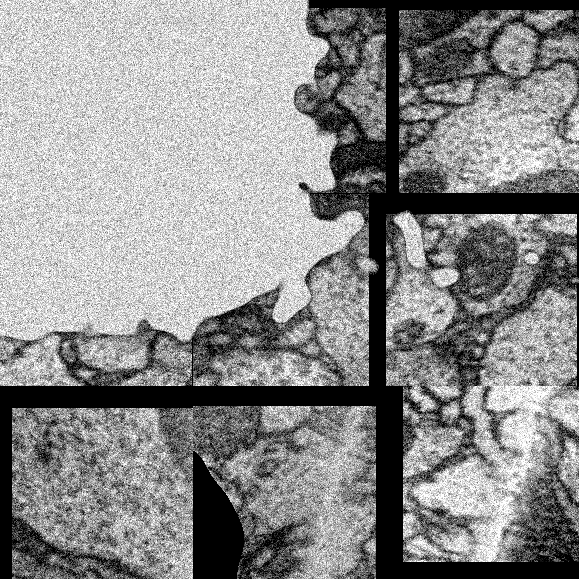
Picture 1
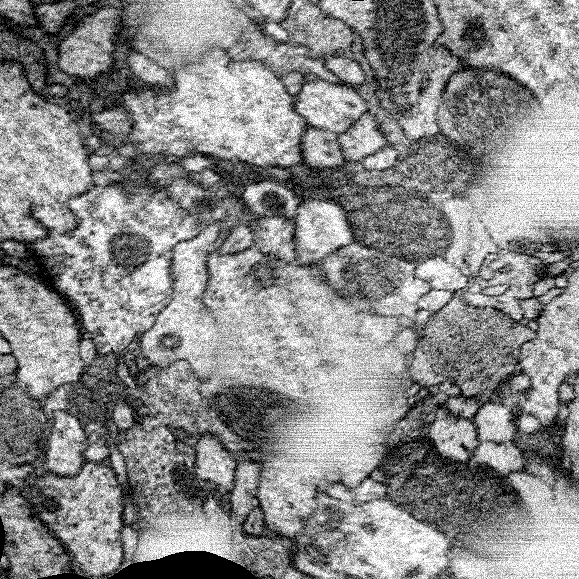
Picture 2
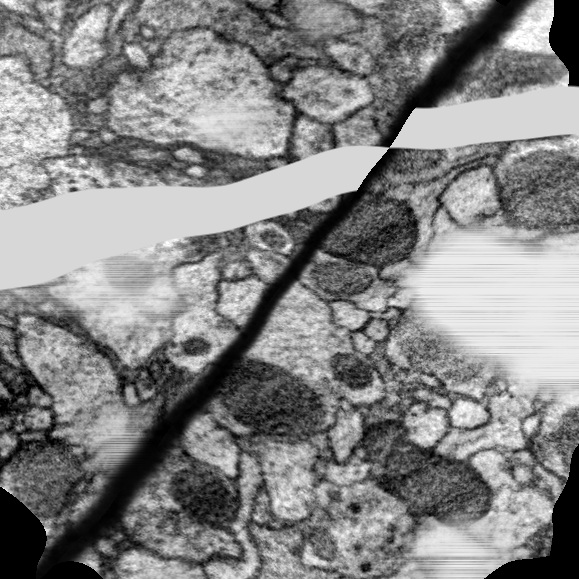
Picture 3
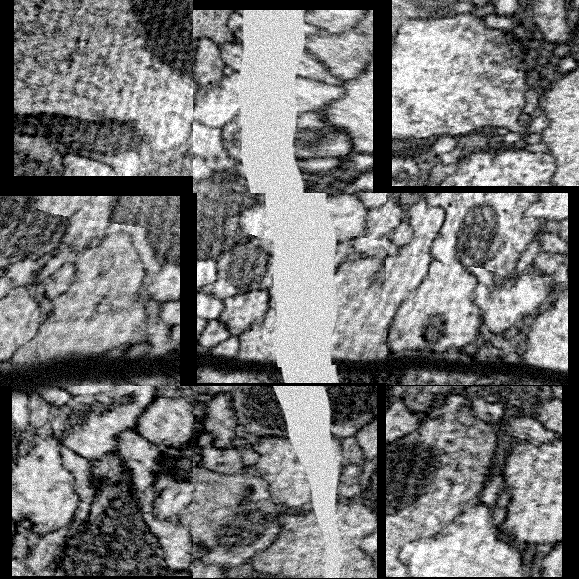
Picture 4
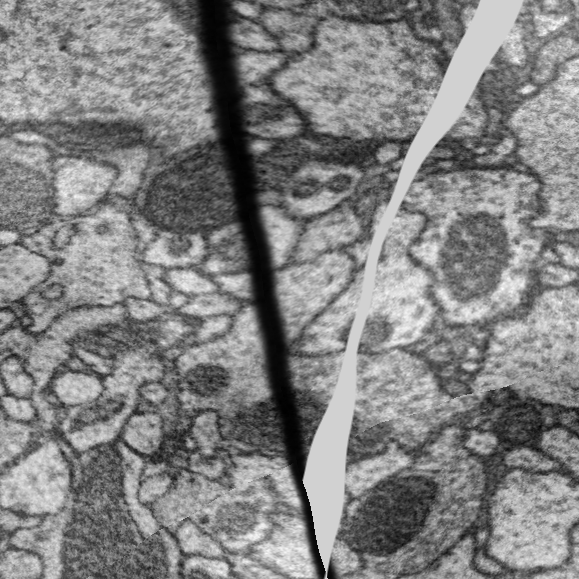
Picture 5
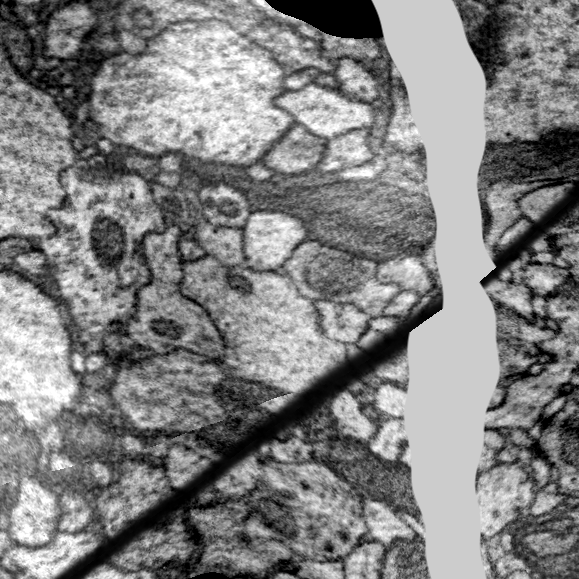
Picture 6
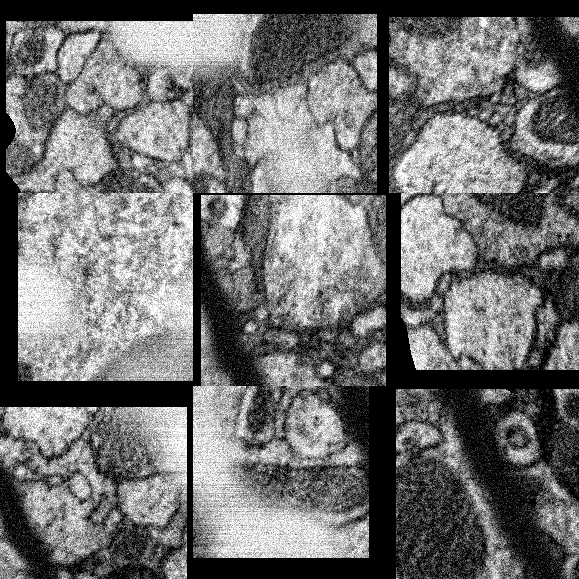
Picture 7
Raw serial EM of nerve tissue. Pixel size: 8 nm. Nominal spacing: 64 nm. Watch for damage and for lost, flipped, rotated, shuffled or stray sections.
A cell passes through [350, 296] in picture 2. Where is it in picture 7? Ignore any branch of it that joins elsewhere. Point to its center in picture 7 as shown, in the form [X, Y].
[536, 501]

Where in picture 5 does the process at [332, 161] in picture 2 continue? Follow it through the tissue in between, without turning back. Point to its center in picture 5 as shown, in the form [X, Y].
[264, 116]

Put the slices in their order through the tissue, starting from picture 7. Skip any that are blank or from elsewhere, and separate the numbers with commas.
7, 1, 5, 4, 6, 3, 2

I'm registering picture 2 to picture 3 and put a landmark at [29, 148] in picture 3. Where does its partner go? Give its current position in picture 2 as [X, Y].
[48, 184]

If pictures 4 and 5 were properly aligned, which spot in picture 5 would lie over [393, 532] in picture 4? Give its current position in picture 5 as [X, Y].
[381, 572]

